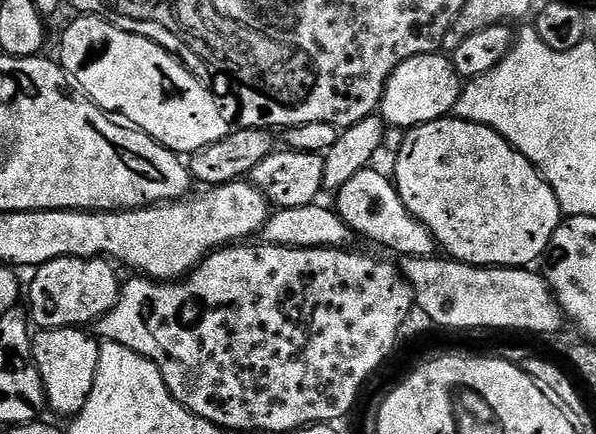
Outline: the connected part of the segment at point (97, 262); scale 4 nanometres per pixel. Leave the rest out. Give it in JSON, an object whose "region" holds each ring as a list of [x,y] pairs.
{"region":[[[69,256],[41,265],[30,284],[29,319],[42,330],[93,325],[118,300],[120,279],[113,267],[105,259],[85,256]]]}

